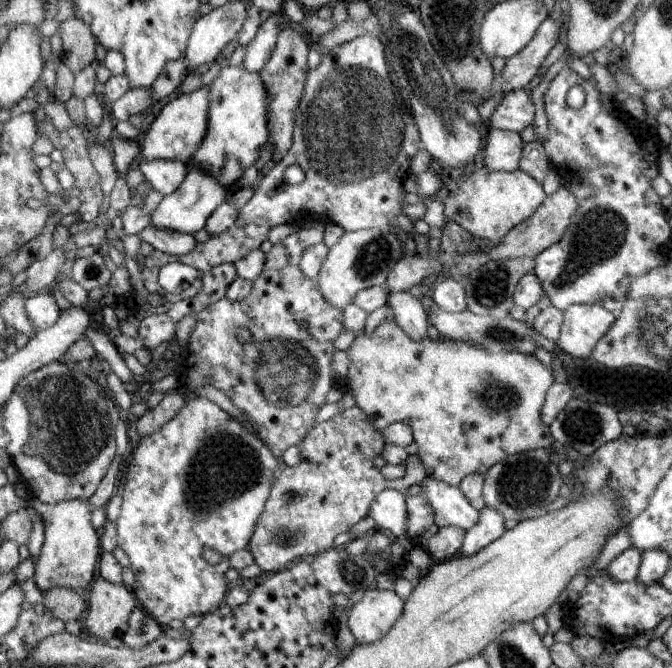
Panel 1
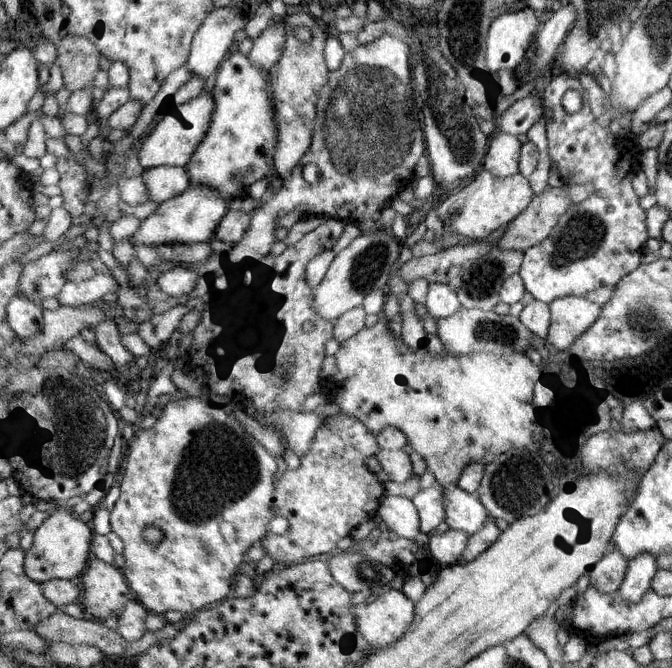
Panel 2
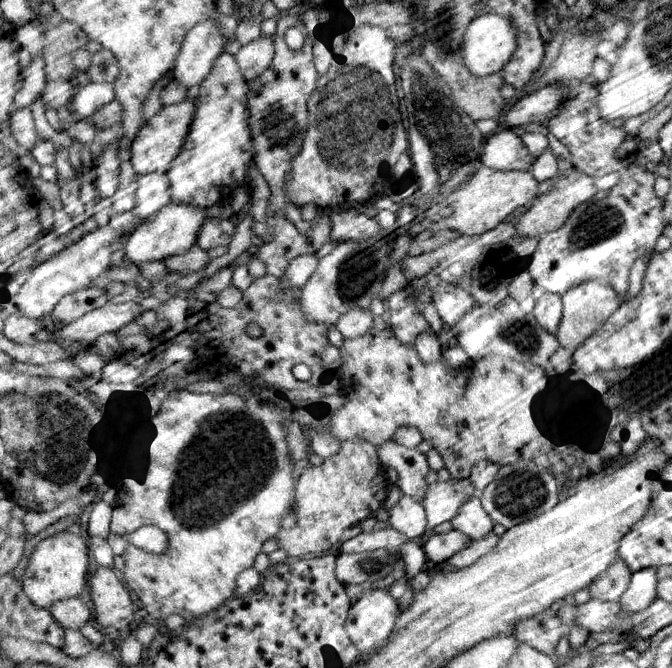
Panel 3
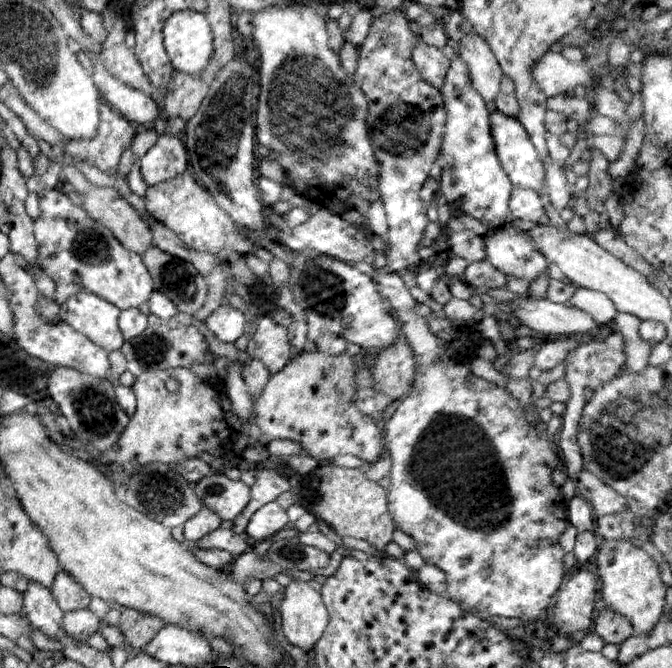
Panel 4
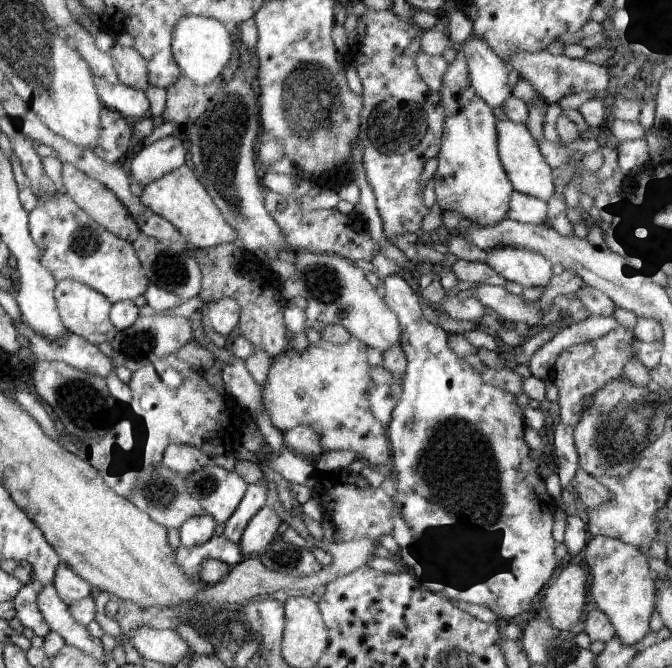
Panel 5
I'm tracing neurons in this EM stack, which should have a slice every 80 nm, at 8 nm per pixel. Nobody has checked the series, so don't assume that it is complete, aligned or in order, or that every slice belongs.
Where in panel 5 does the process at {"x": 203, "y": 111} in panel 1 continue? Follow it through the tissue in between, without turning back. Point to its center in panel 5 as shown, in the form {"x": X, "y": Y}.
{"x": 520, "y": 153}

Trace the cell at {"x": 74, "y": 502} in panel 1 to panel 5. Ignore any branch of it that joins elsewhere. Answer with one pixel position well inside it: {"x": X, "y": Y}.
{"x": 623, "y": 586}

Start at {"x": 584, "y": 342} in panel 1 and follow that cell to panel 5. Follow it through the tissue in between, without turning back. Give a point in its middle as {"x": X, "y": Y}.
{"x": 84, "y": 312}

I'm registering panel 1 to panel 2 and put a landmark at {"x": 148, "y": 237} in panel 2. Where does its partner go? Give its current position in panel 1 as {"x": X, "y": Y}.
{"x": 149, "y": 238}

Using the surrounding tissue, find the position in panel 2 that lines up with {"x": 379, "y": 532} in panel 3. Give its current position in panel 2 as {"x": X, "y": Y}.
{"x": 379, "y": 536}

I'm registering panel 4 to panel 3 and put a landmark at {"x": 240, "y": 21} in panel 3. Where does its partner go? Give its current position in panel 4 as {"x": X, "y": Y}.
{"x": 440, "y": 25}

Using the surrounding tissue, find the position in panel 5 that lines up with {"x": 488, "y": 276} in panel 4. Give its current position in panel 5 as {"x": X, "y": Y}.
{"x": 482, "y": 270}

